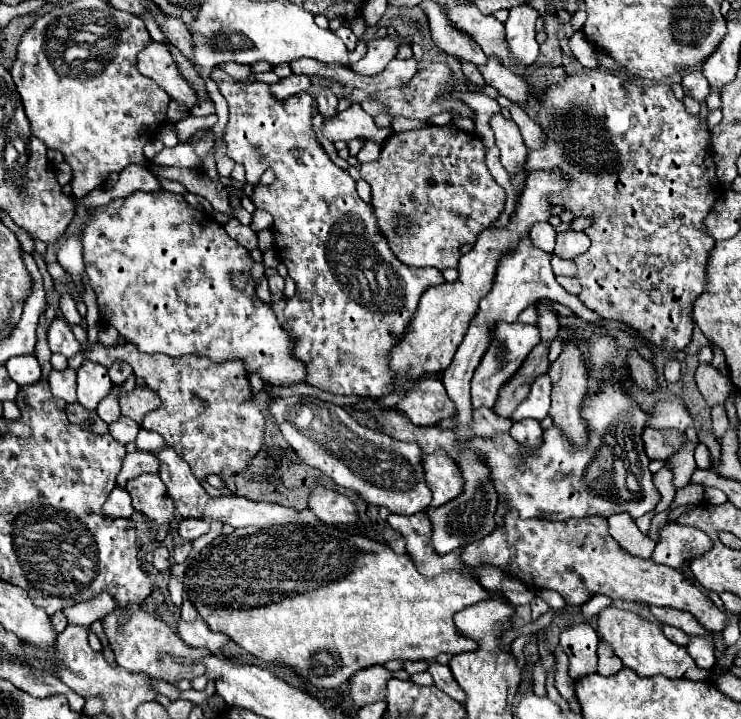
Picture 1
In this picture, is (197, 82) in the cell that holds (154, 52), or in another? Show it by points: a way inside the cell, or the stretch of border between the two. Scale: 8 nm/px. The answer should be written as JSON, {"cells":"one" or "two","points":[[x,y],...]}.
{"cells":"two","points":[[166,44],[177,65],[179,73],[181,73],[182,77],[196,91],[198,98]]}

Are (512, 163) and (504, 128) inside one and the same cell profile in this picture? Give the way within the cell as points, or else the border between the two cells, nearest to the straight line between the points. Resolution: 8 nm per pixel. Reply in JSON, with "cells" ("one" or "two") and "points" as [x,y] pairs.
{"cells":"one","points":[[518,151]]}

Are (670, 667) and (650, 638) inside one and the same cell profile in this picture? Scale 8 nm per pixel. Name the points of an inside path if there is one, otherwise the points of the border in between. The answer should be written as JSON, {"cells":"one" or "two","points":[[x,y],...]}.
{"cells":"one","points":[[661,665],[648,654]]}

